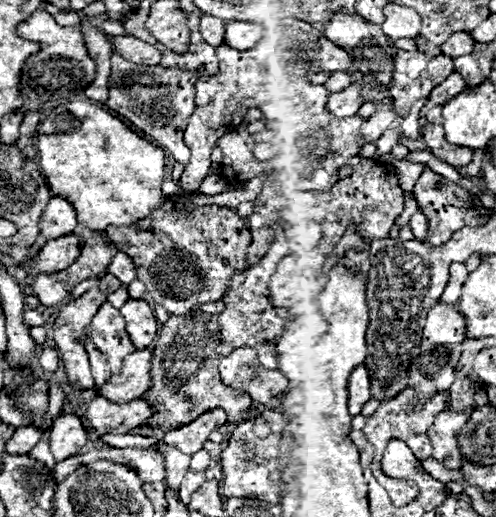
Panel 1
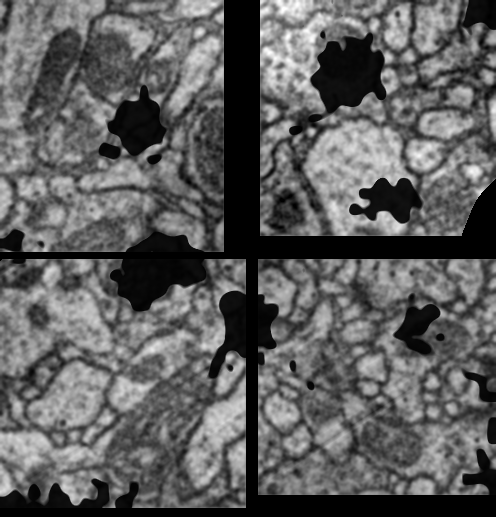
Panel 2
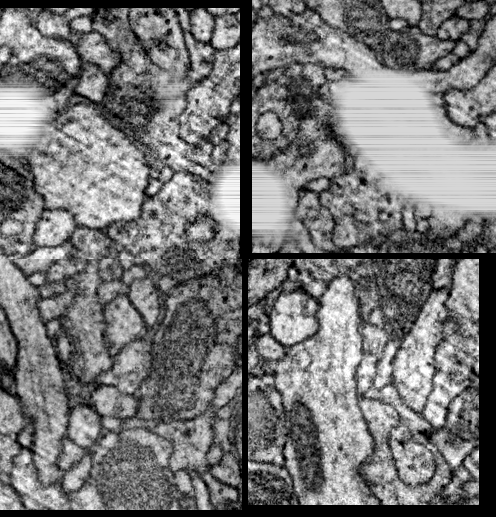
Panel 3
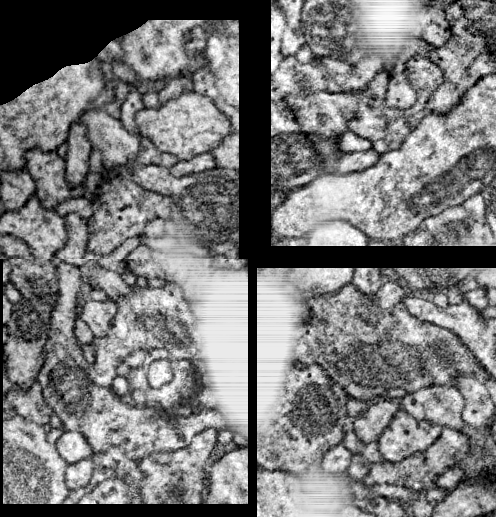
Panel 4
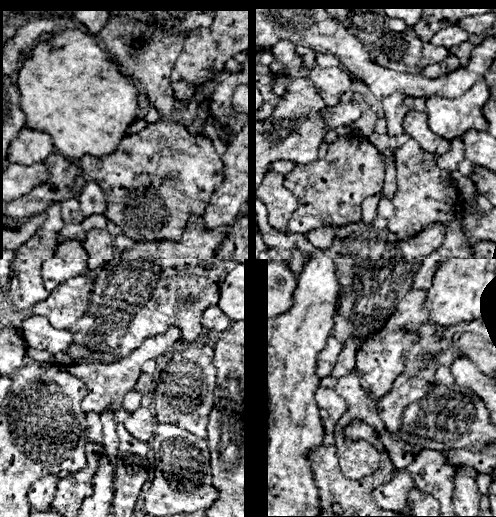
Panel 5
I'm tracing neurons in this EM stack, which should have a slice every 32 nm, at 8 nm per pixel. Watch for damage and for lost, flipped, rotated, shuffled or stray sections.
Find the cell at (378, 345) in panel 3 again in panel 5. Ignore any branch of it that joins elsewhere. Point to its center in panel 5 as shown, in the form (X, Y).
(343, 330)

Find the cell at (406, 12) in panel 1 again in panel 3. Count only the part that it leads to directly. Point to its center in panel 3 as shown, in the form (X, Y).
(397, 5)

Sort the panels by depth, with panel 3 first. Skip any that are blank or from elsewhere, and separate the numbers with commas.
3, 5, 4, 2, 1

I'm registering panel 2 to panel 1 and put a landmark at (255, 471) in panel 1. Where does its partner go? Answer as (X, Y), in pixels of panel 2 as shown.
(80, 115)

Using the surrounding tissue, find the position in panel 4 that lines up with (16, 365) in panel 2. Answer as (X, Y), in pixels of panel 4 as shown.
(153, 70)

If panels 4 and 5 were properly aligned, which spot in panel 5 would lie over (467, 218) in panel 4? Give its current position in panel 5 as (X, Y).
(192, 412)

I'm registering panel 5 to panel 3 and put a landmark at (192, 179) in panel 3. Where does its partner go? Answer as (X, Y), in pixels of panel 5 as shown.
(172, 127)

